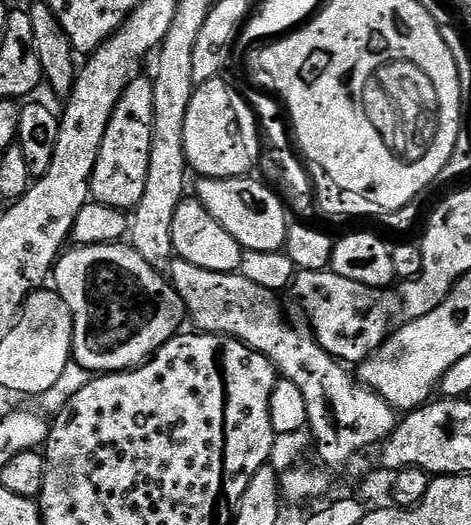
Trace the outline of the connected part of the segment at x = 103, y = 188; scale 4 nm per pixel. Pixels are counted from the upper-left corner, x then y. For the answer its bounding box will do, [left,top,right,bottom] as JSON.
[91,75,154,211]

